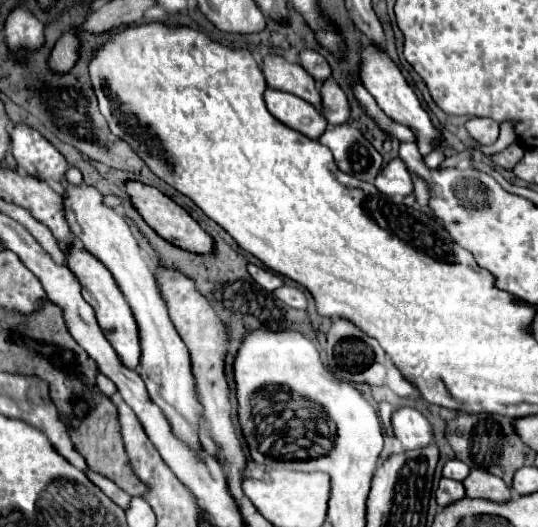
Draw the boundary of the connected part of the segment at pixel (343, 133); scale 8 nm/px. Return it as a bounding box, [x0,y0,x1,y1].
[319,124,381,182]

